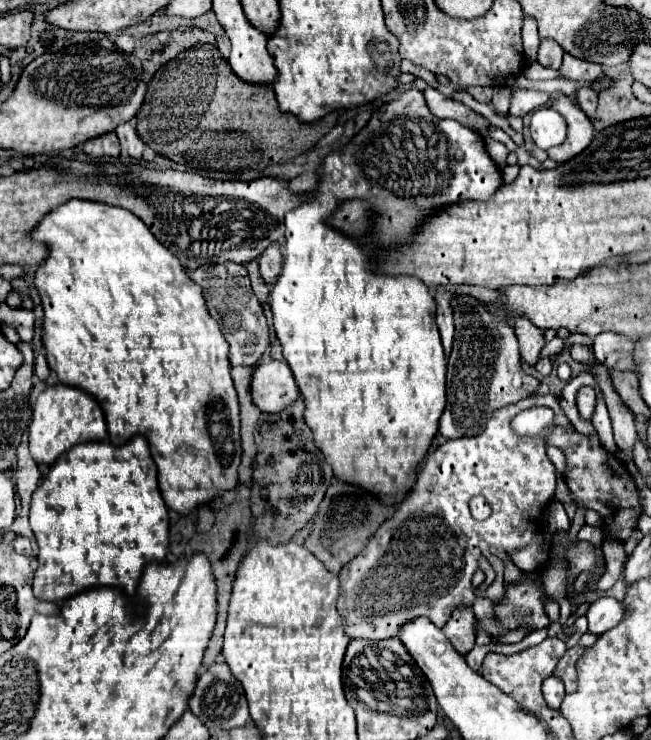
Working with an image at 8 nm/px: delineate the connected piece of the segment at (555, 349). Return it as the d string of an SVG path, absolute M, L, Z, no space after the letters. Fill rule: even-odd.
M555 336L551 341L546 343L546 346L544 346L540 353L540 358L560 352L563 349L563 343L564 340L562 338Z

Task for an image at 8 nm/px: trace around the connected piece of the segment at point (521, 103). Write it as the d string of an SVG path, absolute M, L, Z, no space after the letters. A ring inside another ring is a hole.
M514 90L512 92L510 116L522 118L524 114L532 112L536 106L540 106L544 102L546 102L546 94L544 92L536 92L536 90Z

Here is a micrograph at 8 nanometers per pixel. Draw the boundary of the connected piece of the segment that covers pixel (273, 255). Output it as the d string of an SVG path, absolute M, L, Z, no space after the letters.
M272 242L258 258L258 266L260 266L260 276L272 284L276 274L278 274L278 268L280 268L280 262L282 262L282 254L280 254L280 244L278 242Z

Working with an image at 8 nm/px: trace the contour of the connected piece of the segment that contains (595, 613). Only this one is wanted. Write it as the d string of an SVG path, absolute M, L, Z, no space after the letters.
M598 598L590 604L586 612L588 628L594 634L604 634L610 628L618 626L618 622L622 622L624 616L626 616L626 606L616 598Z

